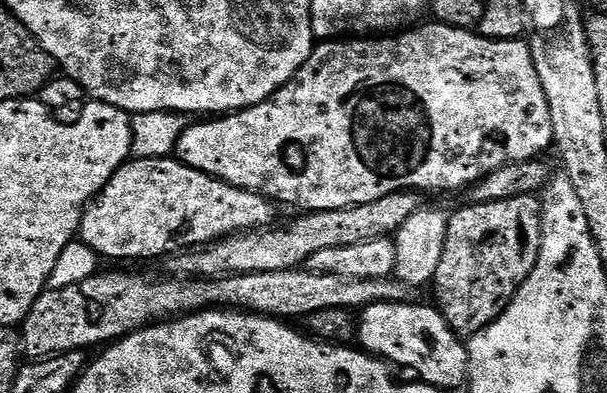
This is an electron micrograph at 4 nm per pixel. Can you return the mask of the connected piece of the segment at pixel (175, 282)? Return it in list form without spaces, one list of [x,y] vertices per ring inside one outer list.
[[[304,269],[229,275],[221,279],[162,277],[156,283],[139,275],[121,275],[117,271],[103,273],[63,289],[44,290],[37,301],[33,301],[18,328],[17,338],[18,346],[28,360],[49,359],[67,351],[110,345],[142,327],[194,315],[196,311],[234,309],[291,321],[294,315],[306,317],[325,309],[362,309],[374,303],[393,303],[402,300],[405,294],[403,284],[391,277],[344,281],[336,276],[311,274]]]

